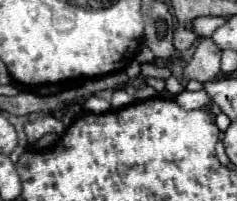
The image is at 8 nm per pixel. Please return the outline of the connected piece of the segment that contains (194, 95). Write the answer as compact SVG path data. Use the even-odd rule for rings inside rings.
M183 91L175 97L175 101L183 109L207 109L213 103L213 99L207 95L207 91Z

